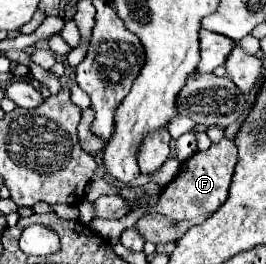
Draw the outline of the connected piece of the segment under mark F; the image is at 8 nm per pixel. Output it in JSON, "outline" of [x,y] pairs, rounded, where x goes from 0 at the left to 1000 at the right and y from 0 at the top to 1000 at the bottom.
{"outline":[[[838,530],[801,545],[786,568],[756,568],[695,606],[673,636],[673,659],[650,674],[643,697],[605,735],[590,788],[538,818],[508,864],[553,917],[658,917],[673,909],[718,856],[771,841],[831,773],[846,773],[876,682],[876,652],[891,629],[891,553],[876,530]]]}

